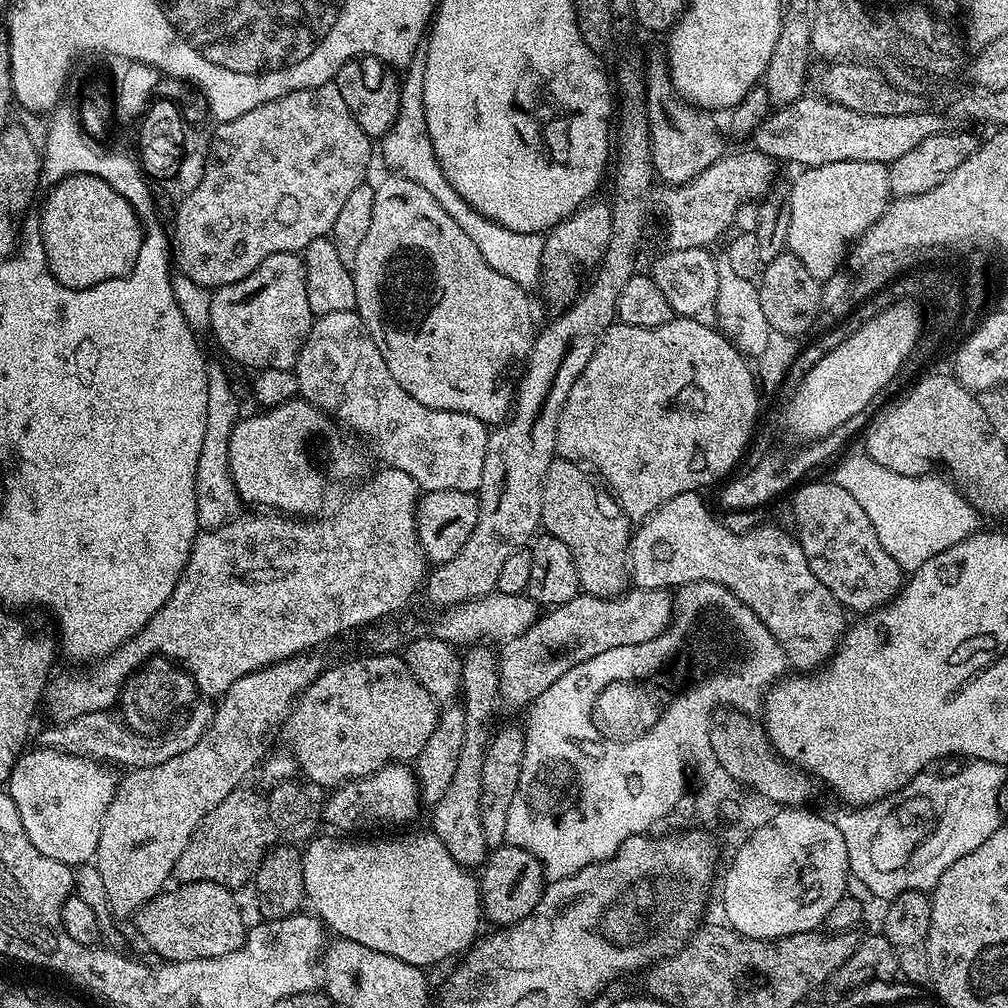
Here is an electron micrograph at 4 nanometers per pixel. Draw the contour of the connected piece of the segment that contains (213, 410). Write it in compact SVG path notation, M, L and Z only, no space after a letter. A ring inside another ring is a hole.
M208 364L208 401L206 402L206 438L202 438L202 454L198 454L196 471L196 505L201 529L220 528L241 511L242 501L230 472L230 434L241 419L240 404L232 393L232 384L224 368Z

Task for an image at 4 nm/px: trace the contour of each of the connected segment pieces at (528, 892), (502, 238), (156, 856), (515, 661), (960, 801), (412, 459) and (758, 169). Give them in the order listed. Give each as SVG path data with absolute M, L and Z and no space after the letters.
M507 842L491 849L479 873L480 907L483 915L493 920L493 925L507 926L522 922L538 906L546 887L544 867L534 854Z
M421 46L412 55L412 60L408 67L403 69L402 79L400 80L400 105L398 106L398 118L394 118L394 126L390 126L387 134L379 137L378 156L384 159L384 164L397 176L410 178L410 182L418 182L422 190L426 190L434 197L434 202L458 222L458 226L474 241L474 246L482 253L482 258L498 270L498 274L506 274L510 282L518 282L526 290L541 283L540 271L542 270L542 254L544 253L544 236L538 232L522 234L518 230L508 230L498 222L478 214L450 186L438 158L434 154L434 146L430 142L430 130L426 126L426 106L422 102L422 90L426 82L426 54L427 47Z
M316 650L299 652L288 660L267 664L257 672L238 678L238 682L234 682L234 686L230 686L230 690L219 697L213 720L194 747L178 754L178 758L170 758L170 762L162 762L162 766L133 768L125 775L128 776L125 780L123 777L117 783L114 798L100 823L98 850L94 857L98 874L102 874L102 883L106 886L106 898L117 921L124 920L127 916L128 919L135 917L146 901L165 891L166 885L173 879L172 871L178 858L182 858L182 850L186 850L202 818L206 818L206 814L210 814L210 810L214 810L214 806L218 806L222 798L241 787L251 772L253 775L257 771L258 765L269 751L268 735L283 725L301 692L324 673L326 661L320 654Z
M637 588L618 596L589 596L581 594L570 598L570 602L555 605L537 618L524 633L512 639L505 639L498 652L500 662L500 698L512 708L527 709L533 700L550 690L566 670L574 670L582 662L594 658L594 654L606 654L618 646L635 646L658 638L672 623L674 596L666 588Z
M974 760L965 767L942 778L923 772L896 792L874 803L855 808L842 808L834 819L846 841L848 867L856 879L874 896L891 901L898 894L908 891L931 891L938 879L959 858L976 850L1002 823L1000 791L1006 783L1005 765Z
M355 310L315 317L312 329L308 331L306 342L296 359L294 371L300 387L299 395L303 399L328 413L345 429L361 437L364 435L372 443L373 450L384 459L383 463L387 467L410 474L417 489L424 492L462 490L479 493L482 466L486 463L489 425L470 414L439 412L410 398L410 394L406 394L406 390L402 390L402 386L394 382L394 374L390 374L390 366L386 366L386 358L382 358L378 346L374 346L374 338Z
M749 150L740 152L737 156L725 154L721 160L714 162L710 170L702 170L690 182L661 187L660 212L664 215L664 245L667 250L690 250L691 248L708 248L723 234L729 231L734 222L734 214L745 202L756 202L769 195L772 179L776 176L777 161L762 152Z

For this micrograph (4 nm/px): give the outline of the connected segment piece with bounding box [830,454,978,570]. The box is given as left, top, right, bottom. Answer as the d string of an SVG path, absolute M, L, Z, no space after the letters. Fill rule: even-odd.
M867 454L848 456L830 473L832 483L848 491L874 526L878 542L903 570L908 564L917 569L934 554L950 550L977 531L978 513L951 479L940 474L903 476L878 466ZM941 476L941 477L940 477ZM944 479L944 480L943 480Z

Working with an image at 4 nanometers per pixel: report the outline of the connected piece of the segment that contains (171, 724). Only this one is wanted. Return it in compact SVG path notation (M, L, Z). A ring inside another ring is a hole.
M154 656L140 665L120 687L118 708L124 711L122 719L130 730L142 734L148 740L154 740L173 731L197 701L198 693L192 676L169 657Z

